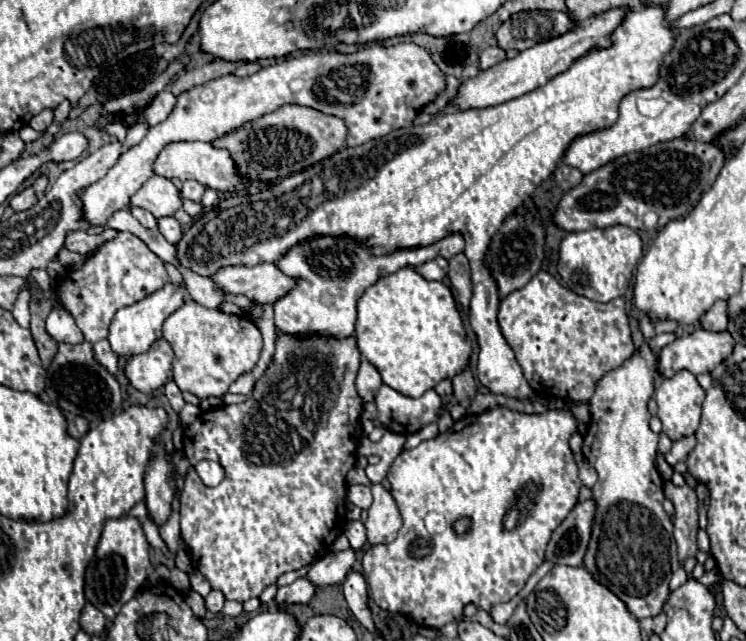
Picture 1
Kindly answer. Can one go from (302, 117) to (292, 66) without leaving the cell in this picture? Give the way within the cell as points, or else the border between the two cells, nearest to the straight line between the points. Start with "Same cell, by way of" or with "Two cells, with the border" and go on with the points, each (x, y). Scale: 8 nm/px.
Two cells, with the border (273, 112), (288, 104), (299, 104), (300, 106), (314, 108), (314, 110), (330, 116)

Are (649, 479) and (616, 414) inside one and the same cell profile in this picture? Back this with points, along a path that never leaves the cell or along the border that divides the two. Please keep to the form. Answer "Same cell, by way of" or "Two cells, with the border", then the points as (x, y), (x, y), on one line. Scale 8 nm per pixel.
Same cell, by way of (641, 478), (614, 469)

